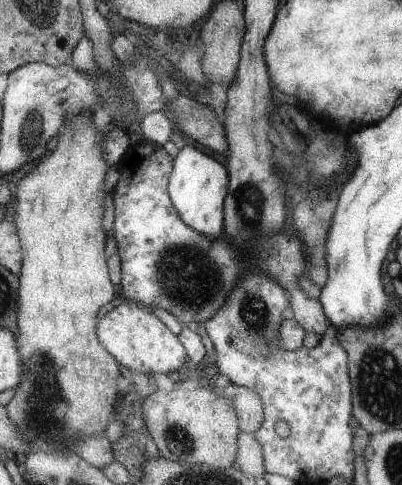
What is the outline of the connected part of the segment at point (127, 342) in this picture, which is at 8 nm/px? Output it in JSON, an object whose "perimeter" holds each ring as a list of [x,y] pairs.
{"perimeter":[[[125,300],[98,320],[96,336],[100,344],[113,354],[118,364],[132,371],[141,381],[148,375],[167,374],[167,372],[173,374],[186,364],[187,356],[179,338],[175,338],[151,312],[145,310],[143,305],[133,300]]]}

